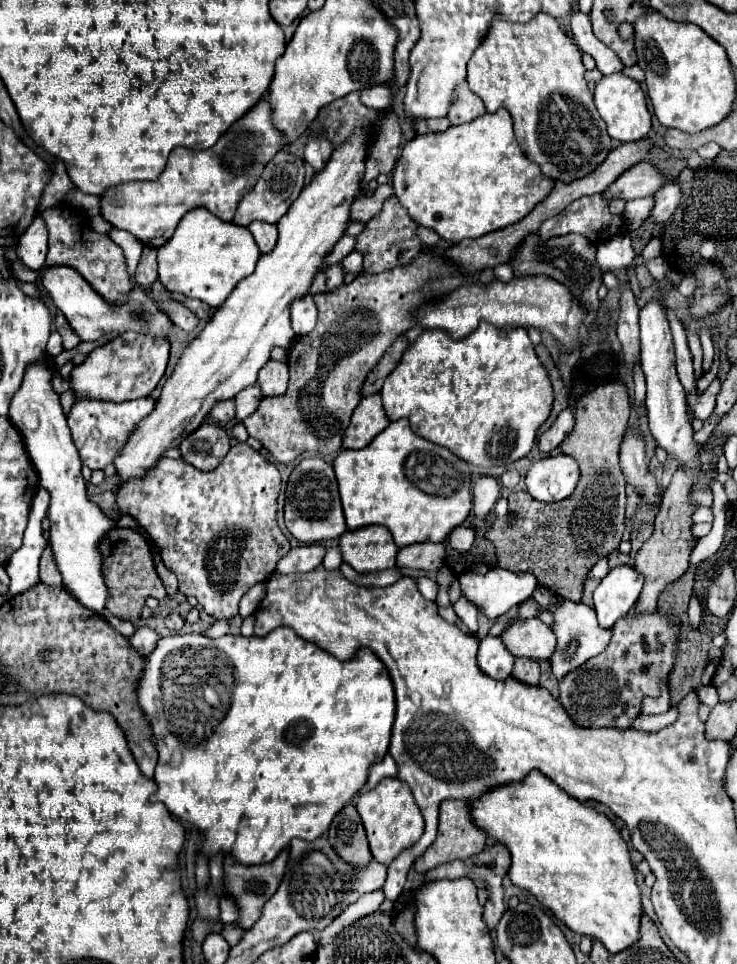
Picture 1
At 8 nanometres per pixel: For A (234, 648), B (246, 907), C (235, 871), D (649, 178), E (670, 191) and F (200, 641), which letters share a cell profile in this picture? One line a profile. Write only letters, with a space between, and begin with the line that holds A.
A F
B C
D
E

